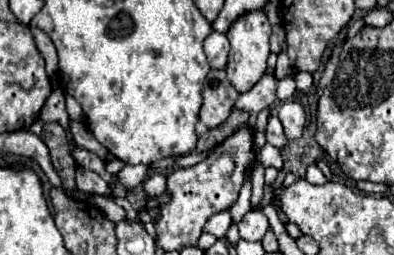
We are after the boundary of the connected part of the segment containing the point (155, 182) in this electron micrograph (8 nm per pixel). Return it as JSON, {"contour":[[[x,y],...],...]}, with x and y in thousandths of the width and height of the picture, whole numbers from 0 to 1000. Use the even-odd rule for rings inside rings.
{"contour":[[[391,675],[391,682],[371,706],[365,745],[371,745],[371,761],[376,761],[381,776],[386,776],[386,769],[406,769],[406,761],[416,761],[416,753],[421,753],[421,690]]]}

